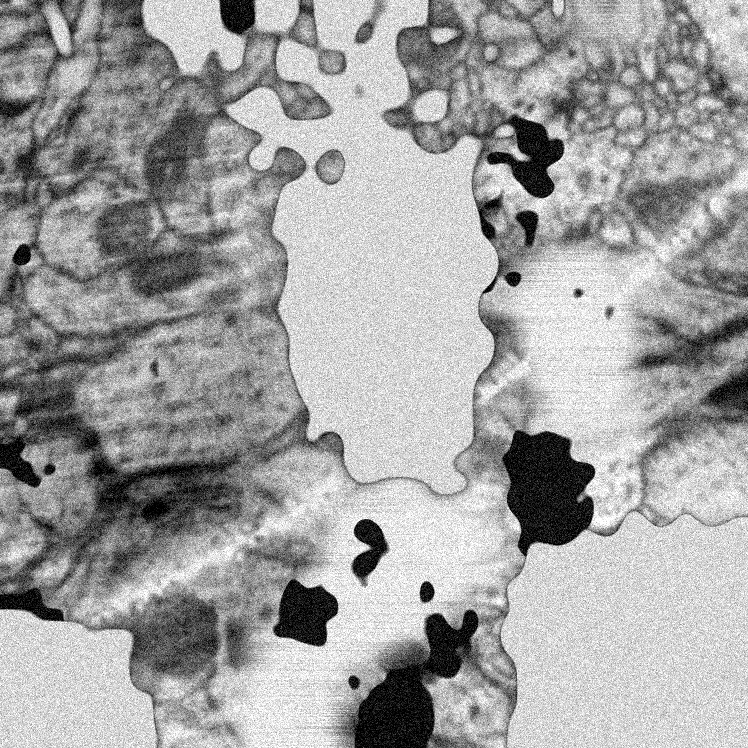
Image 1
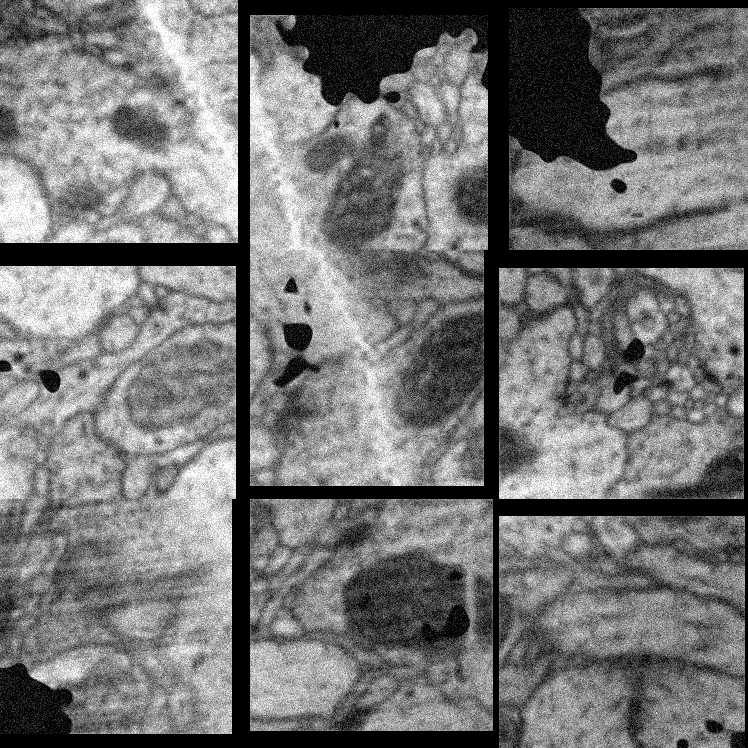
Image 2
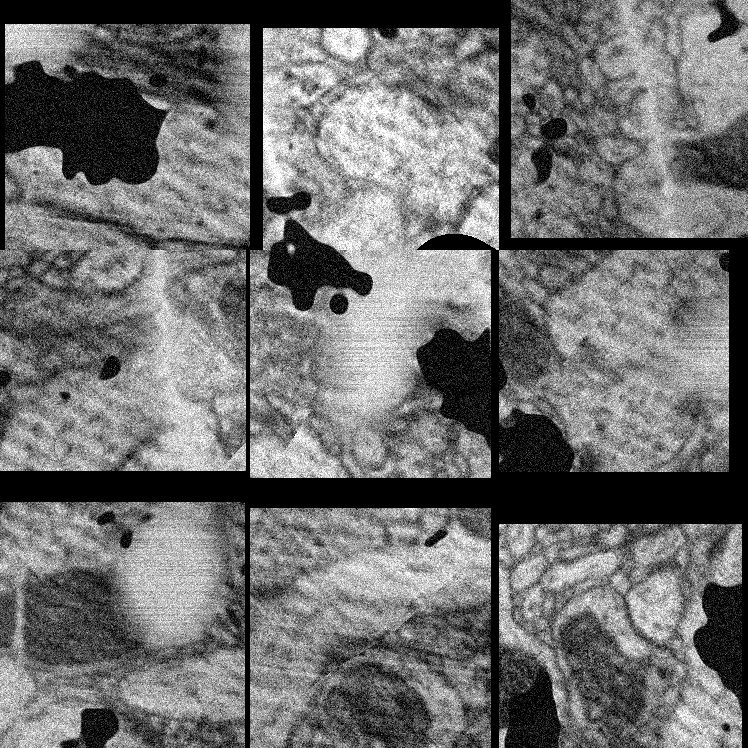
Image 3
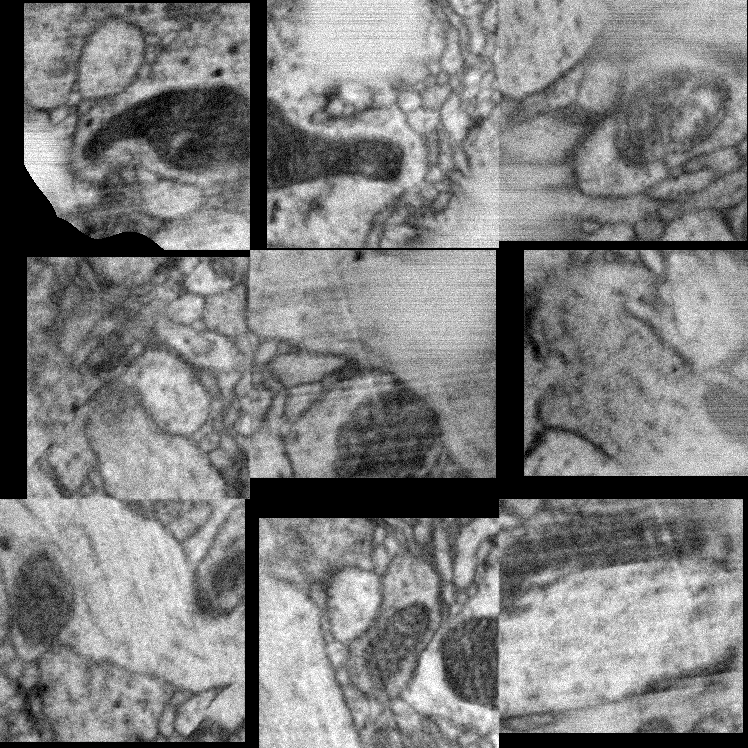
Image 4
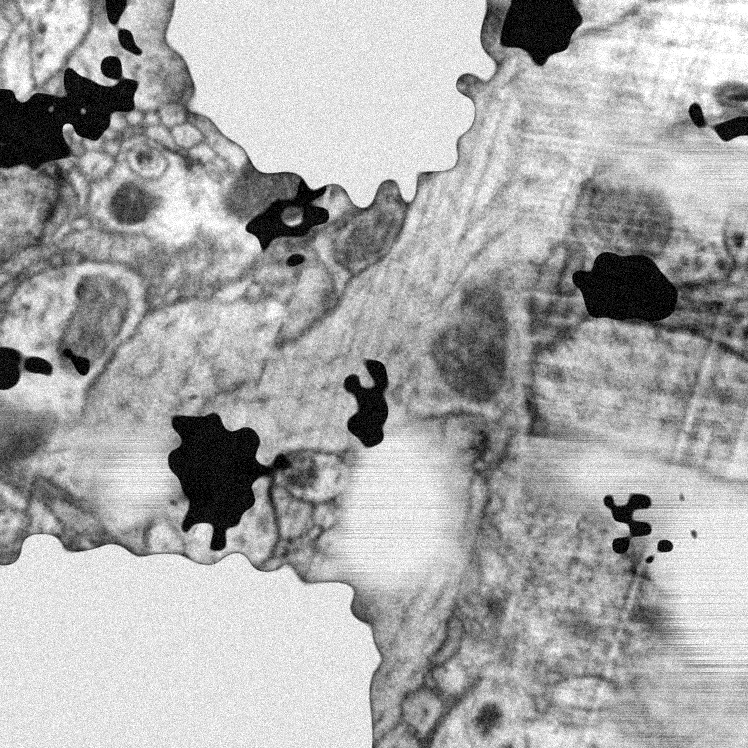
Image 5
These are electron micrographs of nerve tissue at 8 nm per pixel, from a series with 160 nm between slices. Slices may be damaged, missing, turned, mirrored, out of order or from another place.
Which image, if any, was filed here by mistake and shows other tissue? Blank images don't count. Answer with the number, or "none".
none

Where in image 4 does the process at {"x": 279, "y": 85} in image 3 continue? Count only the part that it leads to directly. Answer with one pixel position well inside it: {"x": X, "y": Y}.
{"x": 206, "y": 349}

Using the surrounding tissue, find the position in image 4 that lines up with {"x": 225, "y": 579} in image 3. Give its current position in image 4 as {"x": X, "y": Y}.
{"x": 65, "y": 87}

